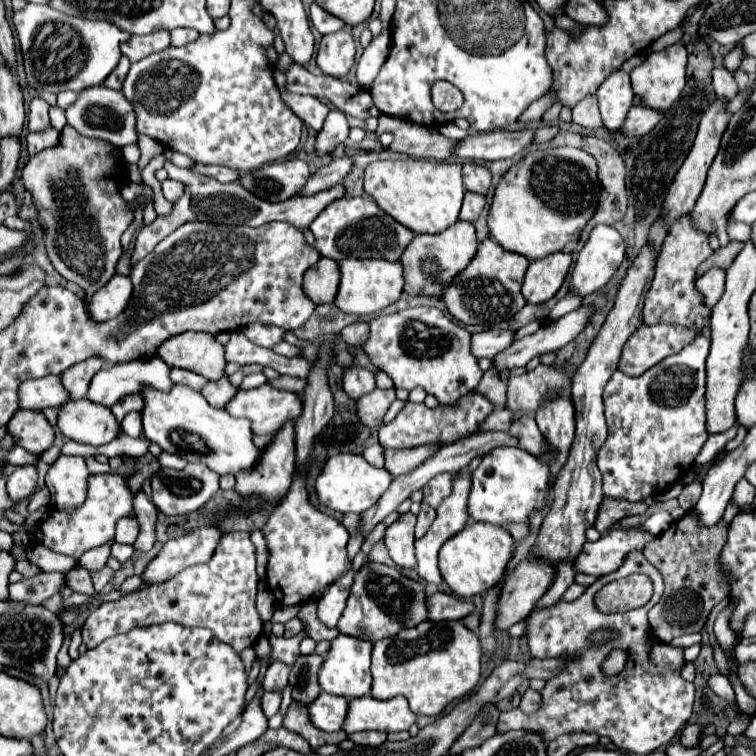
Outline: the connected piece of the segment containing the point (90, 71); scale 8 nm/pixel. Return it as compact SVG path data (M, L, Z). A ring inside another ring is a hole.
M31 2L23 10L13 12L13 26L25 62L27 84L53 94L63 90L81 92L89 86L103 84L121 58L119 46L131 38L131 34L119 30L111 22L67 16L49 6Z

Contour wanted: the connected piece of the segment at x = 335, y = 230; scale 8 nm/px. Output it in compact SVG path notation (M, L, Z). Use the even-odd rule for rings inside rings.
M369 196L357 198L341 198L333 200L317 220L309 226L315 236L313 248L327 258L343 260L343 258L383 258L383 260L399 260L407 244L413 240L413 232L405 226L397 224L391 216L381 212L377 204Z

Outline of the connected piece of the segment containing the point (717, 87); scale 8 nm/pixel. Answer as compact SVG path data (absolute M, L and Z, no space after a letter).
M713 68L711 78L713 78L713 90L717 96L731 100L737 94L737 82L733 74L729 74L725 68Z

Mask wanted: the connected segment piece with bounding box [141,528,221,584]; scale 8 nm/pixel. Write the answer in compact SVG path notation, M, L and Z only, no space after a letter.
M199 528L179 538L171 538L161 552L147 564L141 580L145 584L159 584L171 580L181 570L203 564L211 558L221 532L217 528Z

